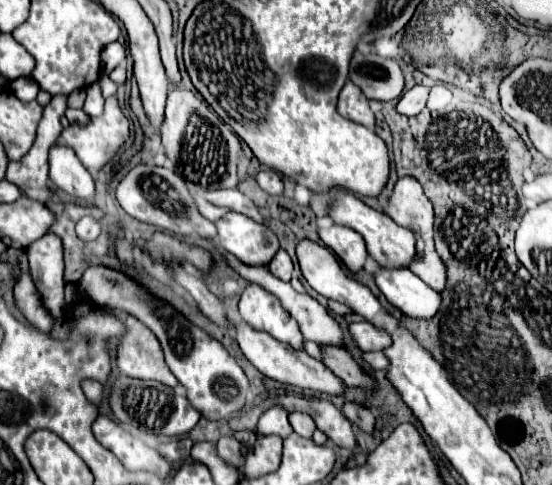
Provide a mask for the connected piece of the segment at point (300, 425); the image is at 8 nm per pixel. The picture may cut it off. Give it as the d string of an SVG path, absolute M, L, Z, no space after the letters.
M300 411L290 413L290 425L292 425L292 429L294 429L298 435L302 435L302 437L312 437L312 431L316 429L312 417L306 415L306 413L300 413Z

